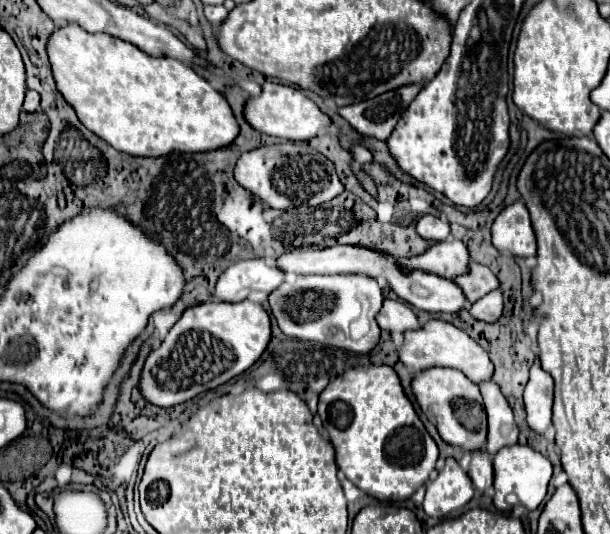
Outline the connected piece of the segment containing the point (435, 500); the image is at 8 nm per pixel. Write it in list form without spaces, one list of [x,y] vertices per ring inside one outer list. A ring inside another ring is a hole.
[[[446,458],[446,466],[428,486],[424,496],[424,512],[432,518],[446,518],[450,512],[466,506],[474,496],[470,476],[454,458]]]

